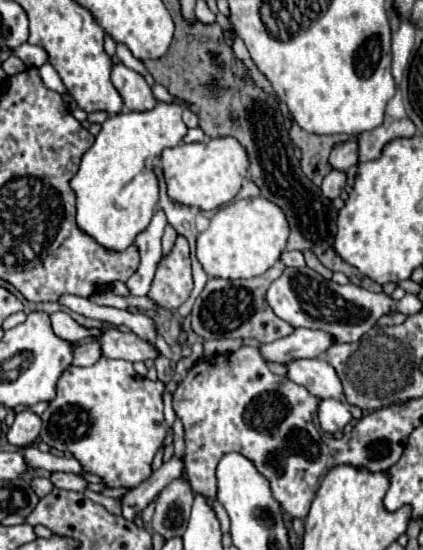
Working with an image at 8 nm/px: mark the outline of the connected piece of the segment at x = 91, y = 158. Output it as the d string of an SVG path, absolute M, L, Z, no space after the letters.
M157 99L151 111L125 111L125 113L121 111L121 113L109 115L101 125L99 135L95 137L93 147L83 155L81 167L75 179L71 181L71 187L77 195L77 225L103 247L113 251L127 249L135 241L137 233L143 231L151 221L159 201L159 185L155 179L153 163L163 149L179 145L181 139L185 137L187 127L181 119L181 113L183 113L183 107L179 103L165 103Z

